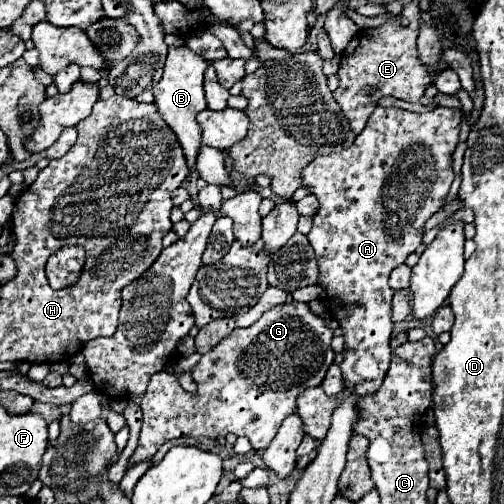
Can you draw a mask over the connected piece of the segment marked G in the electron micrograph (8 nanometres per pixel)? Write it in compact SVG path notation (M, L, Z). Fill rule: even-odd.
M292 302L292 304L280 304L272 310L268 310L256 324L250 328L236 328L228 338L224 338L214 350L202 356L198 366L192 370L192 378L198 384L196 394L188 394L178 380L168 374L160 372L150 378L148 390L142 398L142 432L140 432L140 442L136 452L130 458L130 464L142 462L152 458L158 448L174 438L180 436L208 436L208 438L218 438L226 434L236 434L236 436L246 436L252 442L254 450L264 450L276 436L280 424L288 414L294 412L296 408L296 398L300 390L320 386L324 380L324 374L328 372L330 364L334 362L334 352L330 348L334 332L324 324L324 320L316 314L310 312L308 304L302 302Z

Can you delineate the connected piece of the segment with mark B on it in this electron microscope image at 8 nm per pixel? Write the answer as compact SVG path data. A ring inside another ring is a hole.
M170 46L168 58L164 64L164 76L154 88L154 104L158 106L160 116L168 122L168 126L180 138L180 144L184 148L190 168L196 164L196 154L202 146L200 142L202 130L196 120L196 114L206 108L206 98L204 98L204 88L202 88L206 68L208 68L208 62L202 56L194 54L188 46Z

